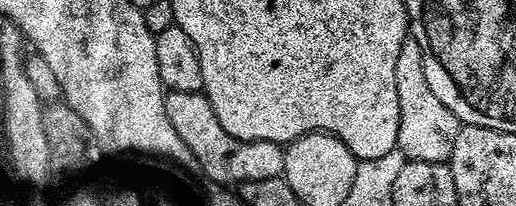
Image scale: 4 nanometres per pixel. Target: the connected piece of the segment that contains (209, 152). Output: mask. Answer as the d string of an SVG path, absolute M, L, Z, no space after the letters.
M167 90L165 94L165 112L173 128L190 152L196 158L198 165L217 184L231 184L227 182L260 182L269 178L284 177L285 149L280 143L269 140L241 140L231 136L221 128L221 120L217 120L217 112L213 112L213 104L209 104L206 94L194 90L193 92L177 92Z

